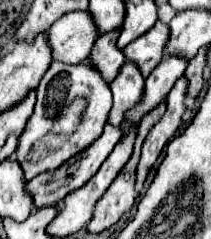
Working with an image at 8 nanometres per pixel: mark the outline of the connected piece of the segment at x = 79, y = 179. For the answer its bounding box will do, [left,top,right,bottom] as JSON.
[27,125,121,209]

